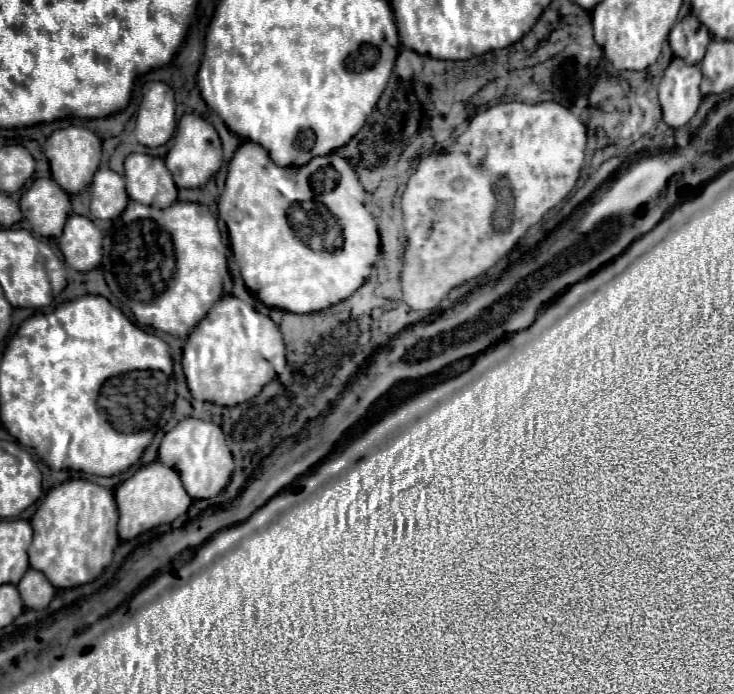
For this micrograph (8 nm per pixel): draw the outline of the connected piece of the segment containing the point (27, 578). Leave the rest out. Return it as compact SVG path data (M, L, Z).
M29 568L23 576L23 580L17 584L21 600L25 604L25 608L31 610L45 610L55 594L55 588L51 586L51 582L43 576L43 572Z

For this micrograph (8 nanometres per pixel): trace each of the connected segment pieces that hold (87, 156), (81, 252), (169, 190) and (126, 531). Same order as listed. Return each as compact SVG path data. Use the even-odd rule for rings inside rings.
M69 126L55 130L45 144L45 156L51 166L53 180L67 192L67 194L79 194L89 188L93 174L97 172L99 160L101 160L101 140L87 128Z
M71 214L59 238L59 248L73 270L93 270L101 262L103 232L89 218Z
M129 154L125 160L127 194L131 200L167 208L177 202L177 186L161 158L149 154Z
M151 462L137 470L129 480L117 486L115 500L119 508L119 538L133 540L139 534L157 528L161 524L171 524L175 518L187 512L191 498L187 496L179 474L173 468L167 468L161 462Z

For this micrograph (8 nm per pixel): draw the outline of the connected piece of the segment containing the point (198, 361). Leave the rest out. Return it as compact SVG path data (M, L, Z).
M223 296L215 308L197 324L185 342L182 367L187 385L195 400L219 406L237 406L257 396L265 384L277 378L273 366L247 348L247 334L241 324L239 298Z

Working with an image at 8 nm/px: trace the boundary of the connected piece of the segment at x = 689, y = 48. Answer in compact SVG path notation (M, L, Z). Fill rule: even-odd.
M687 14L683 20L675 24L669 36L669 46L677 58L687 60L687 64L699 64L703 60L703 52L711 42L711 34L693 14Z

